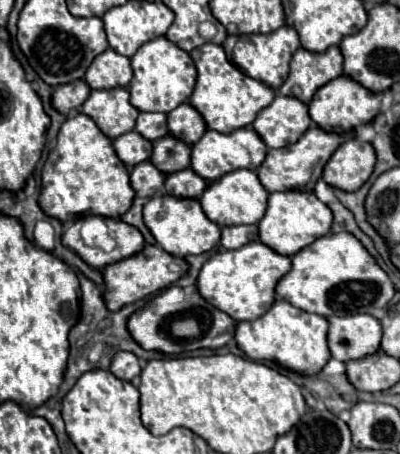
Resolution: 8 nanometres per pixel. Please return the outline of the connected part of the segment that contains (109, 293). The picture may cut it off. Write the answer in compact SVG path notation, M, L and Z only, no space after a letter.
M145 245L139 253L121 259L113 265L107 265L103 269L103 303L109 311L119 311L123 305L135 303L151 293L157 293L159 289L165 289L173 281L179 281L187 273L187 261L169 255L167 251L161 251L157 245Z

